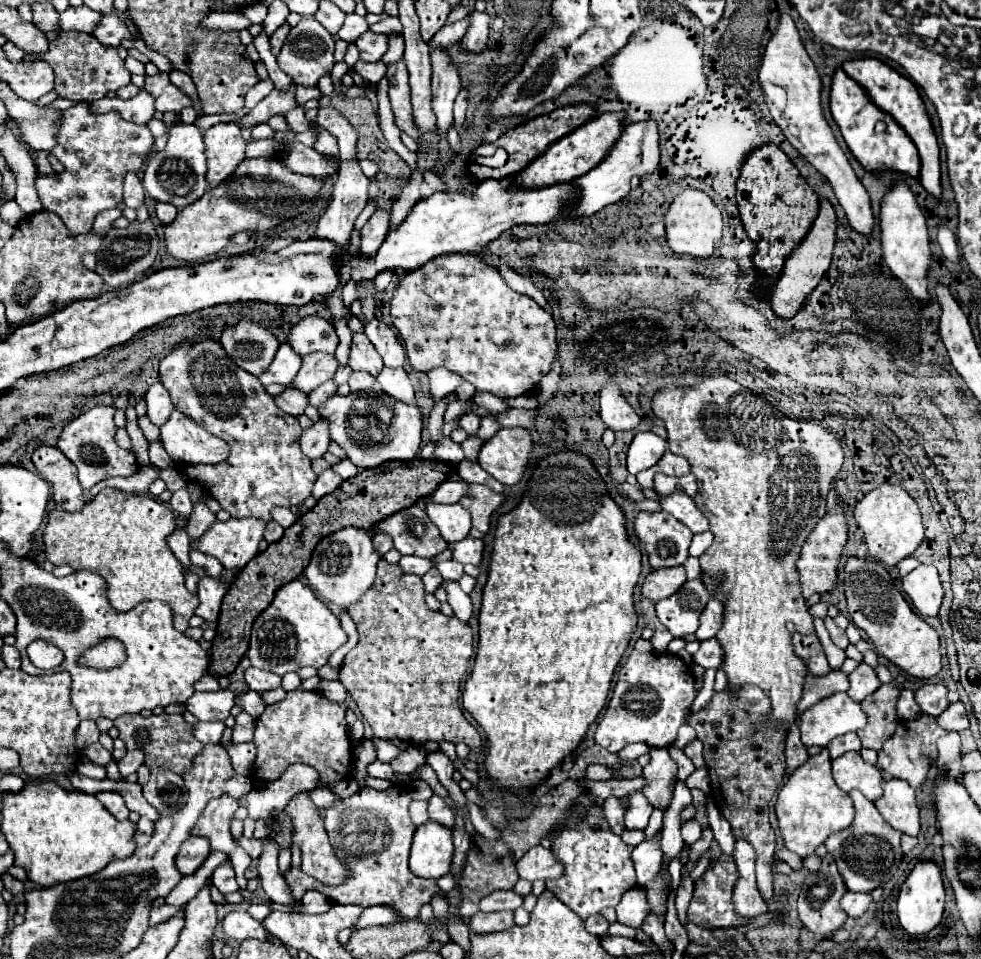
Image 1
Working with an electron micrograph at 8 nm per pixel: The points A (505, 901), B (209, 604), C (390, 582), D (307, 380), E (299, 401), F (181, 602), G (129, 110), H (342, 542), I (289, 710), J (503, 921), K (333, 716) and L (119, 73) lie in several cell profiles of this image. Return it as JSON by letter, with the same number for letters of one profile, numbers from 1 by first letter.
{"A":1,"B":2,"C":3,"D":4,"E":5,"F":6,"G":7,"H":8,"I":9,"J":10,"K":9,"L":11}

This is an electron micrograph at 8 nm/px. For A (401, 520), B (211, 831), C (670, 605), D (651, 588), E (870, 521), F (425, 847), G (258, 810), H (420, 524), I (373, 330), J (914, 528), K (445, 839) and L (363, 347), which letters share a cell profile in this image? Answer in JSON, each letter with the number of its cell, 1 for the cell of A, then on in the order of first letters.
{"A":1,"B":2,"C":3,"D":4,"E":5,"F":6,"G":7,"H":1,"I":8,"J":5,"K":6,"L":9}

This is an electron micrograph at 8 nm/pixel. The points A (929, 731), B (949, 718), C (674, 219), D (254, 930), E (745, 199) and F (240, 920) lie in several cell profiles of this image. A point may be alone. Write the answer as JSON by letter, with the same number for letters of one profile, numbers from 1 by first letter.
{"A":1,"B":2,"C":3,"D":4,"E":5,"F":4}

